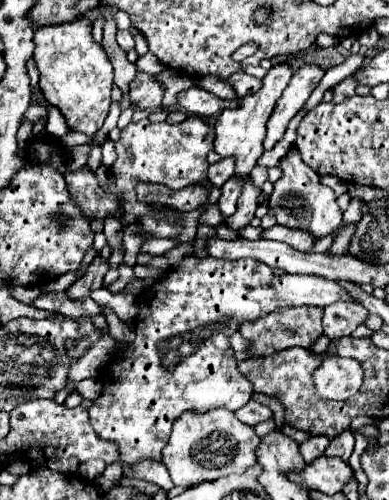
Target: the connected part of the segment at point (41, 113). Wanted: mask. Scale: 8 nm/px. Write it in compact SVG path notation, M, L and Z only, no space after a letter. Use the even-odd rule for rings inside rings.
M32 98L32 106L26 110L26 116L24 116L24 120L32 120L32 122L38 122L40 118L44 118L48 112L40 106L40 104L36 104L36 100Z

